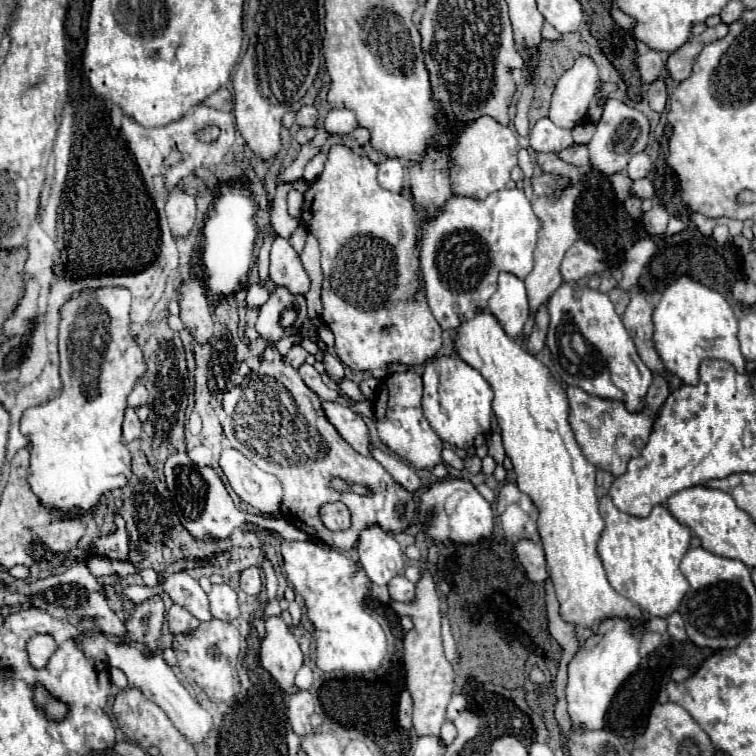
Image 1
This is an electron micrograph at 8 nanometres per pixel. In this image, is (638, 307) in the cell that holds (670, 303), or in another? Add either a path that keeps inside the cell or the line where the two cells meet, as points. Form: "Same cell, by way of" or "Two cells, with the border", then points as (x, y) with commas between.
Two cells, with the border (653, 310), (654, 332), (652, 341), (659, 358), (663, 361), (669, 374)

